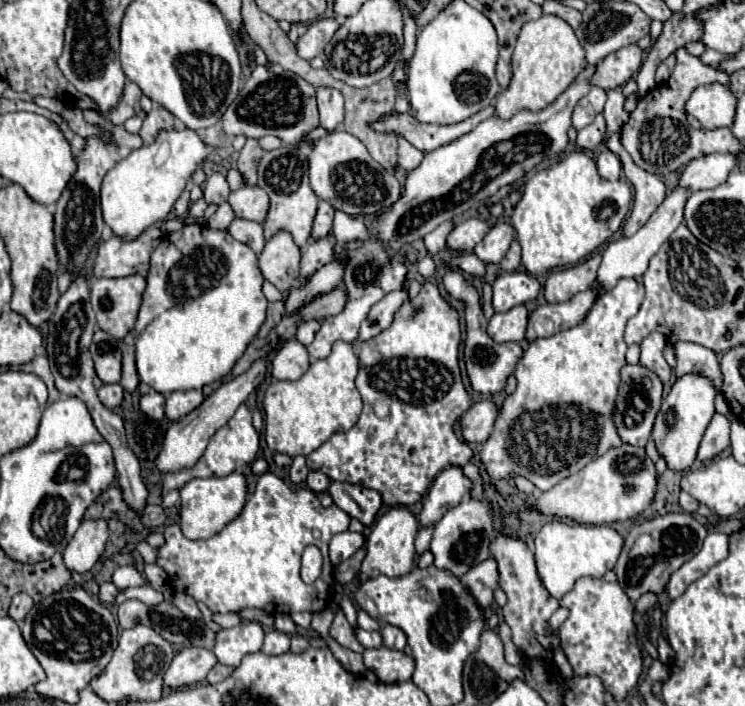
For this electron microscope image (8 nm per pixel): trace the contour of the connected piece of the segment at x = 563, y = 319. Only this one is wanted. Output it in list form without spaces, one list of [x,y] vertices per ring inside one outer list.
[[[586,290],[576,296],[572,296],[568,302],[562,304],[544,304],[538,306],[530,316],[528,316],[528,330],[526,330],[526,340],[536,340],[536,338],[546,338],[554,336],[556,332],[564,328],[572,328],[584,320],[584,316],[592,310],[596,302],[596,292]]]

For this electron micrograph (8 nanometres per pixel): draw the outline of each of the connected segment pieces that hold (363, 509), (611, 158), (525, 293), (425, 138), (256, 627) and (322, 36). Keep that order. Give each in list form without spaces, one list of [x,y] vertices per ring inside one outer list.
[[[332,482],[328,492],[334,498],[334,504],[344,508],[352,518],[358,518],[364,526],[370,526],[382,506],[380,492],[366,488],[362,484],[350,482]]]
[[[610,150],[600,152],[600,156],[596,160],[596,166],[598,166],[598,174],[602,178],[606,178],[606,180],[618,180],[620,178],[620,172],[622,172],[620,158],[616,154],[612,154]]]
[[[502,272],[492,284],[492,306],[496,312],[506,312],[516,304],[536,300],[540,284],[526,272]]]
[[[488,106],[480,112],[476,112],[474,116],[470,116],[468,120],[462,120],[452,126],[432,126],[432,124],[418,122],[410,114],[390,114],[390,116],[384,116],[382,120],[374,122],[372,126],[380,132],[402,134],[412,146],[416,146],[418,150],[422,150],[426,154],[426,152],[432,152],[432,150],[444,146],[444,144],[458,140],[460,136],[474,130],[482,120],[486,120],[494,114],[496,114],[496,108]]]
[[[244,622],[228,630],[218,630],[214,640],[214,654],[220,664],[232,668],[240,666],[240,660],[248,652],[258,652],[264,642],[264,630],[258,622]]]
[[[320,18],[308,26],[308,30],[296,42],[298,56],[304,60],[312,60],[314,56],[324,52],[324,46],[332,40],[334,32],[340,28],[336,18]]]

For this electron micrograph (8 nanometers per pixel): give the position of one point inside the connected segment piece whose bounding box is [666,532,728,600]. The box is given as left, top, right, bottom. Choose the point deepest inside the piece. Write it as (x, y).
(715, 548)

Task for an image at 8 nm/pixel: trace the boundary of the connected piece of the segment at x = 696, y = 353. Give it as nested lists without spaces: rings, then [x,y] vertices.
[[[674,342],[674,354],[676,354],[676,376],[682,376],[684,372],[704,372],[708,376],[716,390],[720,390],[720,366],[718,358],[712,350],[694,344],[694,342]]]

